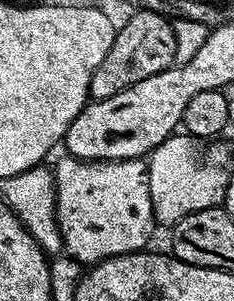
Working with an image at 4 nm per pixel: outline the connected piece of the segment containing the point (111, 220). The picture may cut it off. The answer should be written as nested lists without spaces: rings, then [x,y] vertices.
[[[64,154],[54,167],[56,183],[56,220],[57,229],[61,232],[63,240],[63,251],[72,256],[82,266],[101,264],[104,260],[109,260],[111,256],[121,256],[131,252],[143,252],[149,247],[148,239],[152,236],[152,231],[158,228],[154,218],[154,210],[150,202],[150,174],[148,173],[147,163],[143,159],[139,160],[79,160],[73,156]]]

